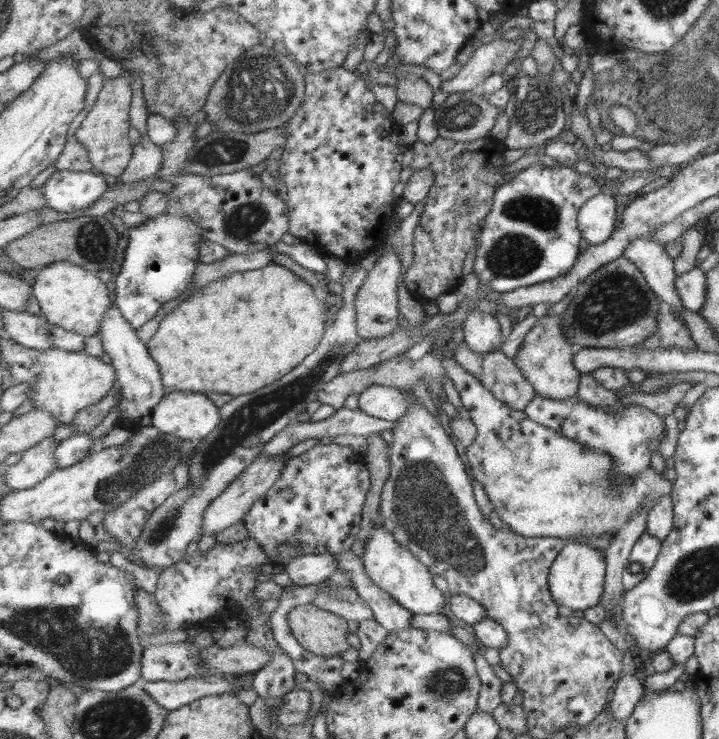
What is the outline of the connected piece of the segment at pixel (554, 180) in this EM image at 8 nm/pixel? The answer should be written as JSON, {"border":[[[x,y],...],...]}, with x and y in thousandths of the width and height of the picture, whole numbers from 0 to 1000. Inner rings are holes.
{"border":[[[752,222],[736,223],[713,244],[691,256],[683,287],[668,314],[658,369],[670,383],[694,396],[711,395],[786,372],[804,349],[803,338],[808,327],[804,287],[809,276],[830,261],[833,261],[833,250],[821,238],[803,235],[793,225],[765,227]]]}

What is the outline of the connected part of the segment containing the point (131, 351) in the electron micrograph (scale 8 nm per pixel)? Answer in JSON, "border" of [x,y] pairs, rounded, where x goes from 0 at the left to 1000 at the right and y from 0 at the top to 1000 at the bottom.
{"border":[[[157,411],[149,418],[140,438],[135,451],[143,459],[146,476],[163,502],[163,518],[170,525],[167,568],[177,570],[189,581],[207,578],[213,574],[213,553],[221,549],[221,544],[235,532],[227,518],[223,495],[163,413]]]}

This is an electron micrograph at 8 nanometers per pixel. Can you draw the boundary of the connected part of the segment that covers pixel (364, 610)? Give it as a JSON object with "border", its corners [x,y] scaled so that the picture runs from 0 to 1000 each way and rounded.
{"border":[[[463,794],[459,802],[455,797],[449,797],[437,806],[434,816],[449,825],[476,834],[480,839],[492,839],[497,843],[520,836],[520,828],[515,820],[492,796],[467,797]]]}

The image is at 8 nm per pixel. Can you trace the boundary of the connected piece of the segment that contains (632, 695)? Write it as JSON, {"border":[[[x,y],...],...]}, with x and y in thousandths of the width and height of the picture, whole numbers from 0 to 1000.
{"border":[[[878,911],[861,916],[850,931],[850,947],[847,946],[846,951],[848,969],[857,974],[872,972],[892,945],[894,935],[892,922]]]}

